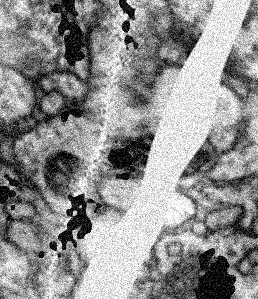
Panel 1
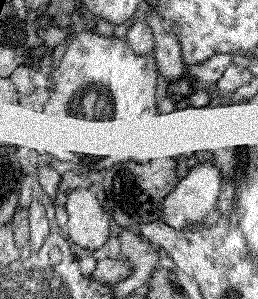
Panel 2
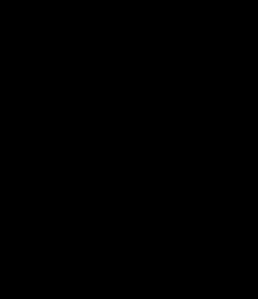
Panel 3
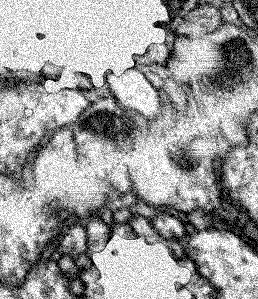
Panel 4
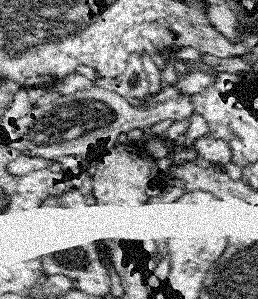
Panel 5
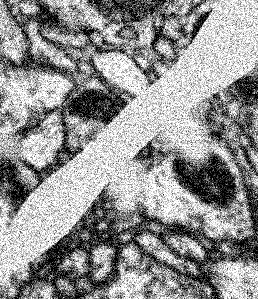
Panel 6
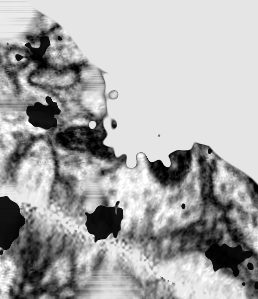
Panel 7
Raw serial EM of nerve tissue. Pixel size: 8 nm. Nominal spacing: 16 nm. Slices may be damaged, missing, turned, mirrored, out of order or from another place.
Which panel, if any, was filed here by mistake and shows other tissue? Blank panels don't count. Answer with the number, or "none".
5

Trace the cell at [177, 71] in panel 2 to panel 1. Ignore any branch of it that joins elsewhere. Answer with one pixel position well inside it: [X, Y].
[69, 86]

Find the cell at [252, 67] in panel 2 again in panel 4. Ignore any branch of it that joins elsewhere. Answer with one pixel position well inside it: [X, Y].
[68, 266]

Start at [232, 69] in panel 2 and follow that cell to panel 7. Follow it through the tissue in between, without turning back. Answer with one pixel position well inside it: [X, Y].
[57, 275]

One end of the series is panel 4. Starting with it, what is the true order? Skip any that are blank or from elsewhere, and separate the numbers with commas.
4, 6, 7, 1, 2

